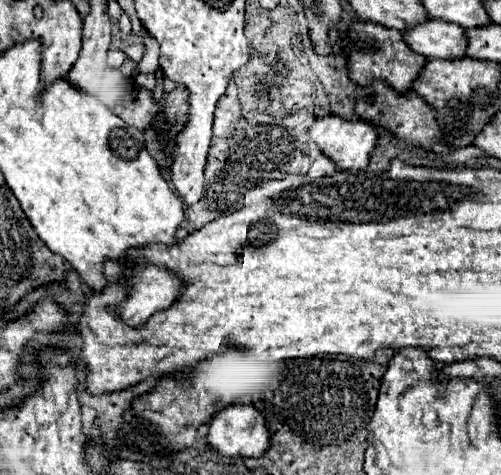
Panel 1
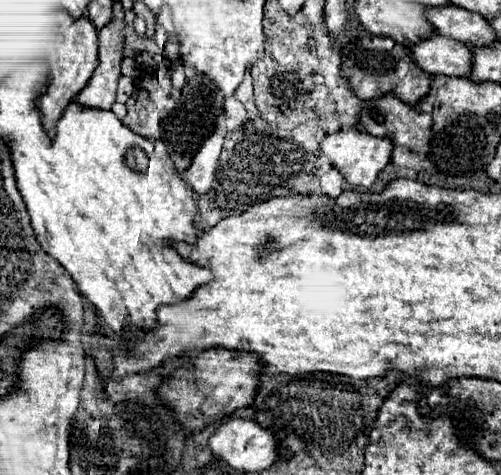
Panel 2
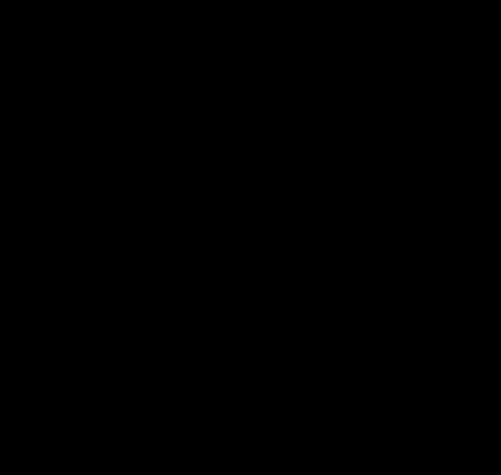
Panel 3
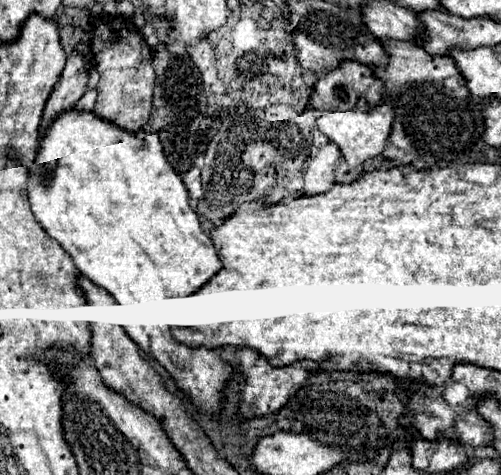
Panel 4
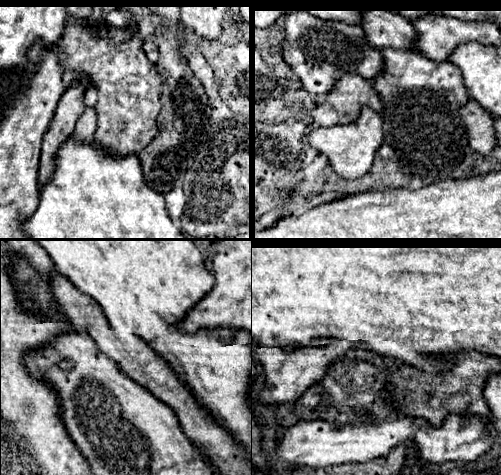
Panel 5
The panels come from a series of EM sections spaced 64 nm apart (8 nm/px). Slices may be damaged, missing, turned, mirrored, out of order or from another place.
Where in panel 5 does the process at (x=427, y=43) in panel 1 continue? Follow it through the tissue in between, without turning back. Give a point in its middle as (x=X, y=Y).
(x=383, y=29)

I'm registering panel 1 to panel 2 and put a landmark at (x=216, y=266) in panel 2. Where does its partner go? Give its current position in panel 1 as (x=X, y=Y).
(x=207, y=272)

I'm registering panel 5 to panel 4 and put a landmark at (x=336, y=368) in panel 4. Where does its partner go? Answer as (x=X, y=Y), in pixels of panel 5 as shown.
(x=346, y=357)

